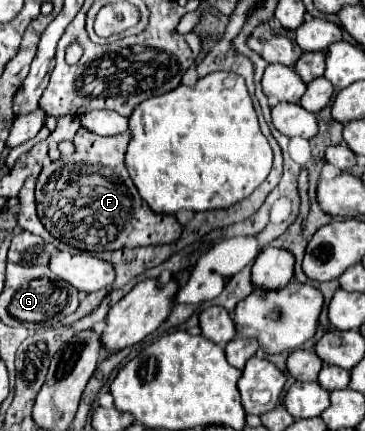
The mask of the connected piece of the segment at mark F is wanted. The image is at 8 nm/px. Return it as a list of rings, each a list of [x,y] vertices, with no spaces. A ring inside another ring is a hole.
[[[79,129],[73,139],[75,153],[43,167],[35,187],[35,203],[39,221],[55,239],[91,253],[163,245],[179,239],[181,225],[175,215],[165,217],[153,213],[137,193],[123,163],[129,139],[129,131],[103,137],[87,129]],[[95,169],[107,169],[109,175],[99,177]]]

